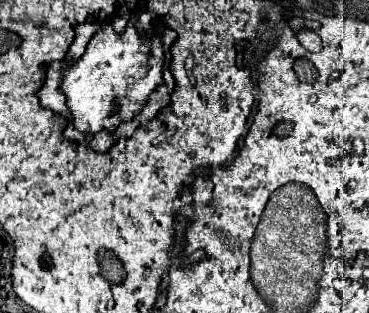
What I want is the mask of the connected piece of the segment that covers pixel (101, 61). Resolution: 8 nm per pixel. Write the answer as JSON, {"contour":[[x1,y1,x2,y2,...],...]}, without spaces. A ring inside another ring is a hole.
{"contour":[[133,21,127,23,123,35,115,35,109,23,101,25,103,31,97,33,85,55,65,71,63,93,67,95,67,107,73,113,73,123,83,133,97,133,101,129,113,133,121,121,131,121,133,115,145,105,147,95,157,89,161,81,161,63,163,49,159,39,147,41,141,39,133,27],[117,105,119,113,109,117,109,111]]}

